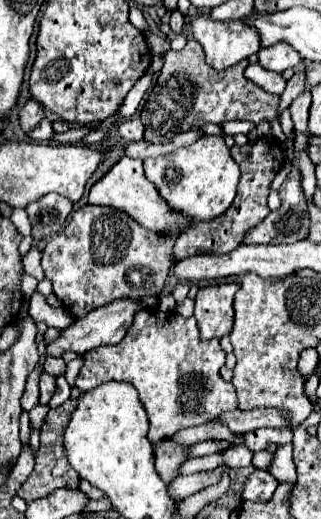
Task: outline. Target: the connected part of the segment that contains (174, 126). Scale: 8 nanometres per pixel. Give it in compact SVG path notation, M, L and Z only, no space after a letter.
M193 38L179 52L169 50L165 54L165 64L159 74L159 80L141 112L141 122L145 122L145 140L153 144L165 144L175 134L197 130L199 124L207 122L221 124L227 120L249 120L253 124L259 124L267 120L271 124L275 140L281 140L283 144L287 138L277 120L279 96L267 94L257 84L247 80L243 76L247 64L249 62L239 62L227 70L217 72L205 62L203 48Z

